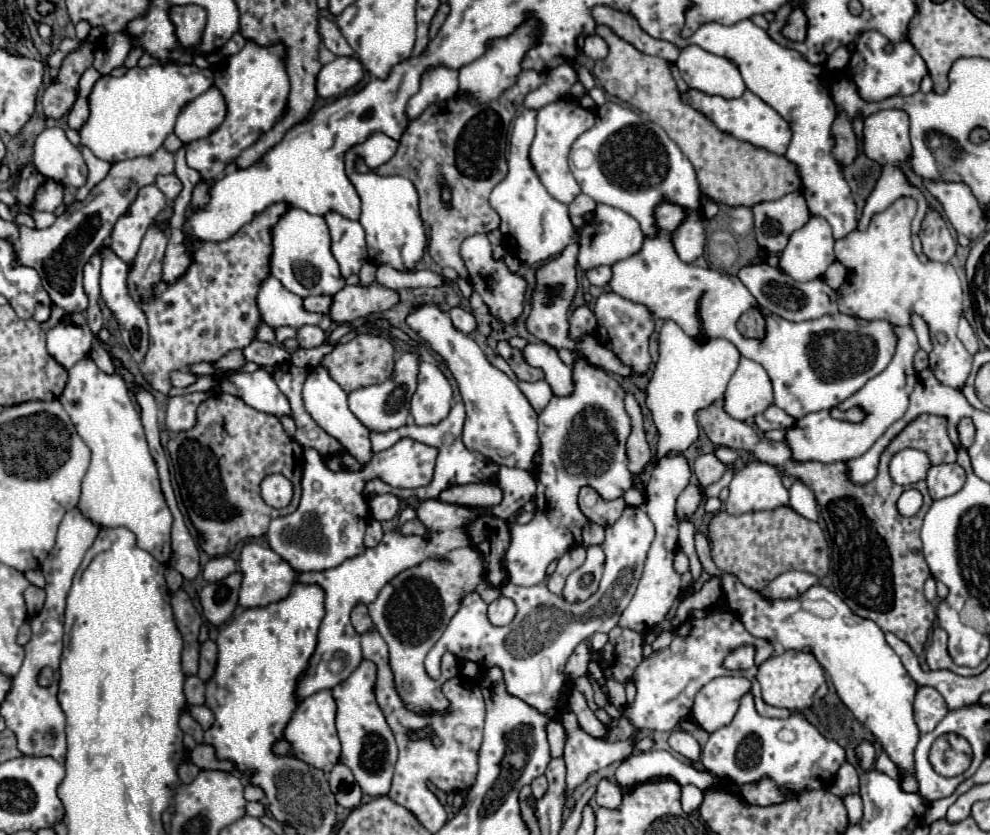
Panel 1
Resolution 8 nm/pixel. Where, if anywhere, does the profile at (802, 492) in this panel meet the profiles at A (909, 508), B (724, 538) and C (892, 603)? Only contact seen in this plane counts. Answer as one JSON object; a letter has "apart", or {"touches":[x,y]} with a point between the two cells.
{"A":"apart","B":{"touches":[801,514]},"C":{"touches":[812,492]}}

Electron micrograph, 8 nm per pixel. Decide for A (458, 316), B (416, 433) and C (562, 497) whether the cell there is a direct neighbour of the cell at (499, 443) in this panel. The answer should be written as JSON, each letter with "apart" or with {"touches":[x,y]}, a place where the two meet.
{"A":{"touches":[454,326]},"B":{"touches":[464,443]},"C":{"touches":[538,434]}}

